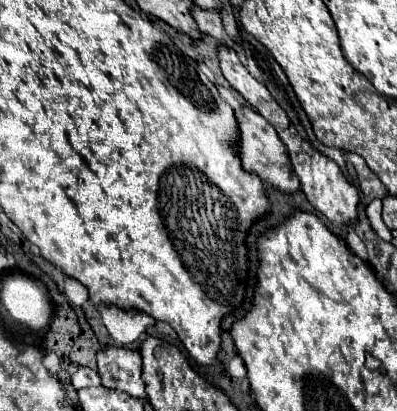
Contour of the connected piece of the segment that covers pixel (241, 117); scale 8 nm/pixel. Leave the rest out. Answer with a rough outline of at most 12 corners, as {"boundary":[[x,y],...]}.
{"boundary":[[251,107],[237,109],[237,157],[269,185],[297,191],[287,149]]}

